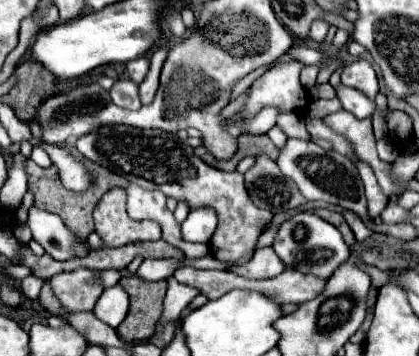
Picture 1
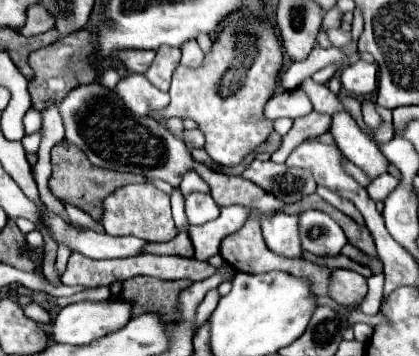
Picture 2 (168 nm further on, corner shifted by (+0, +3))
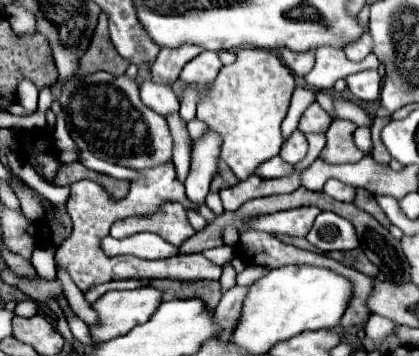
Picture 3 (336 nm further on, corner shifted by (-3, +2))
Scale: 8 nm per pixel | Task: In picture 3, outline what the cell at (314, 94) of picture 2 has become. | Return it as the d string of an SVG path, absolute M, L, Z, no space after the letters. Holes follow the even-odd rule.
M335 95L333 115L337 119L351 119L351 123L355 123L357 127L371 127L373 125L369 113L361 105L357 105L355 101L349 101L349 99L341 97L341 95Z

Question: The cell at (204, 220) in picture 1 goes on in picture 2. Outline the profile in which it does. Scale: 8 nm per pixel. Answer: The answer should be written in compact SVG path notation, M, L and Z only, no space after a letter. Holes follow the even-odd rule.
M190 192L186 196L186 216L190 224L206 224L210 220L216 220L218 214L220 208L210 194Z

